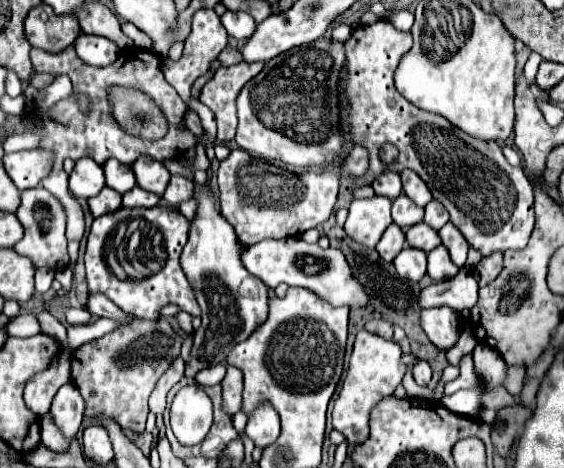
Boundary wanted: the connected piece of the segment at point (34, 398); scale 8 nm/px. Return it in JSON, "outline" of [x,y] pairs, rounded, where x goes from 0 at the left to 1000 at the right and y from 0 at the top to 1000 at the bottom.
{"outline":[[[108,754],[108,759],[101,759],[94,767],[94,776],[90,776],[87,788],[66,797],[62,806],[55,806],[48,814],[48,827],[44,827],[44,861],[48,861],[48,870],[62,887],[76,891],[87,878],[90,857],[94,857],[101,831],[108,823],[122,818],[122,810],[126,810],[122,806],[122,788],[126,788],[122,759],[119,754]]]}

